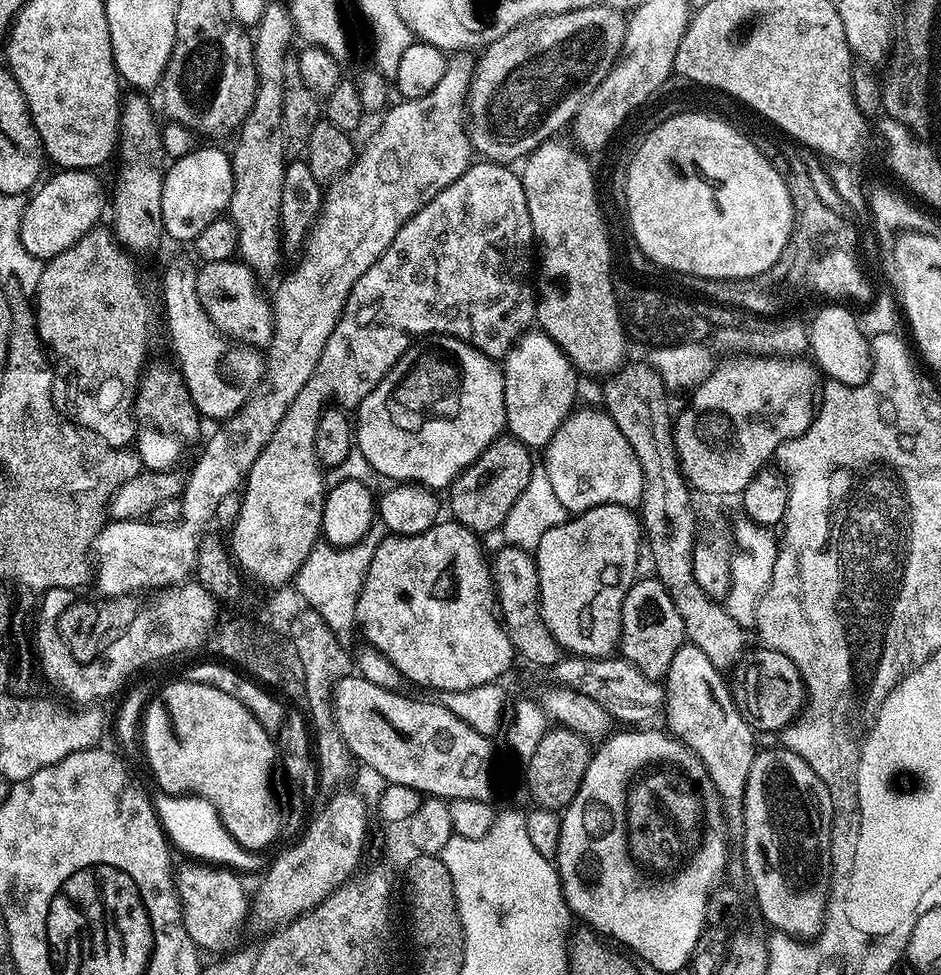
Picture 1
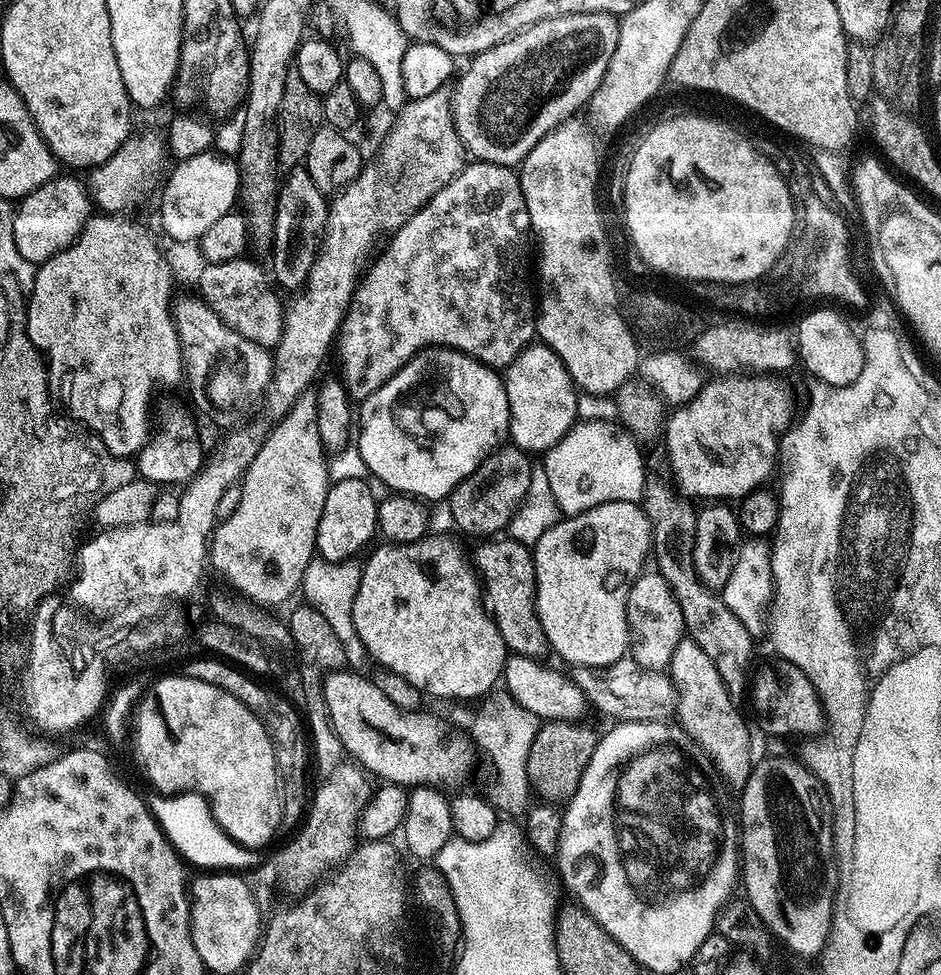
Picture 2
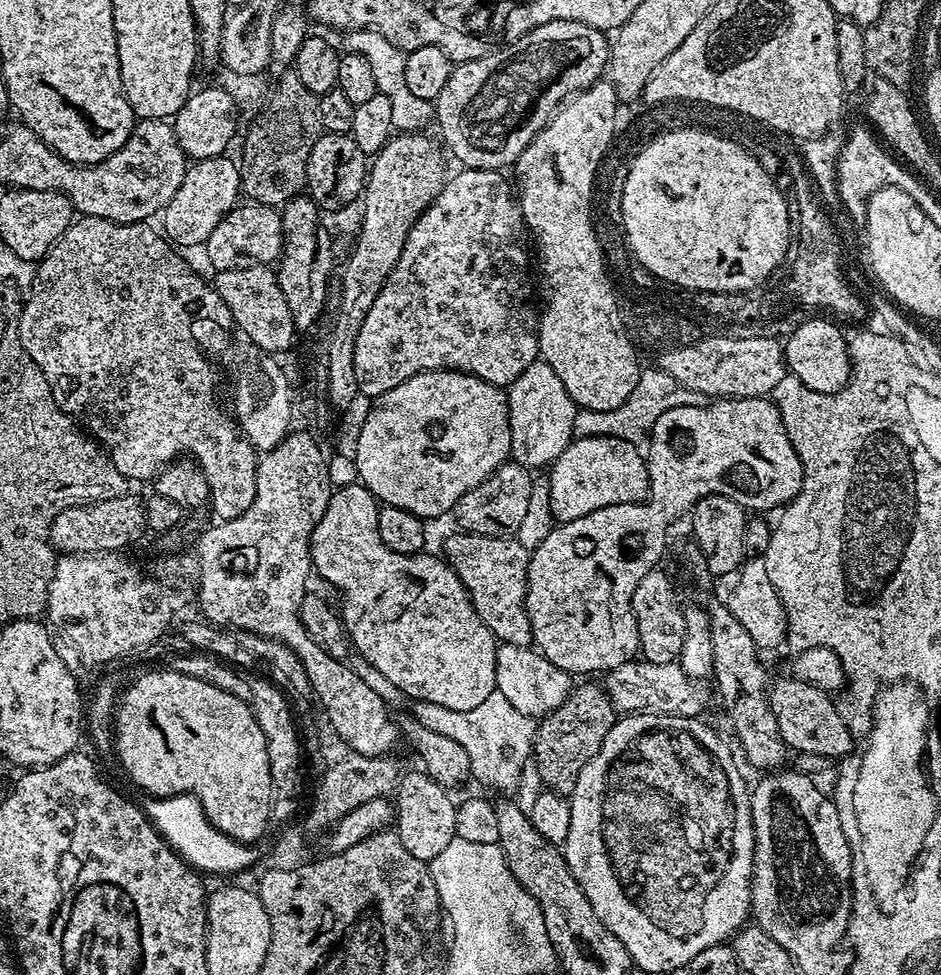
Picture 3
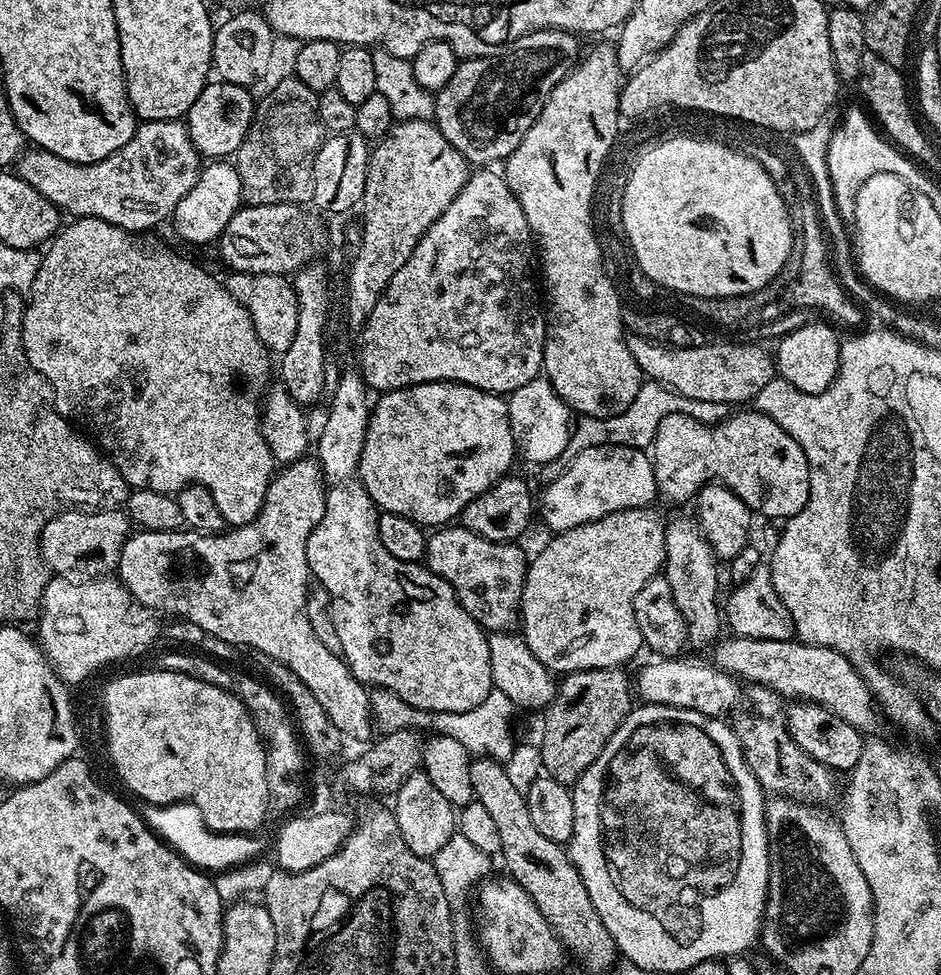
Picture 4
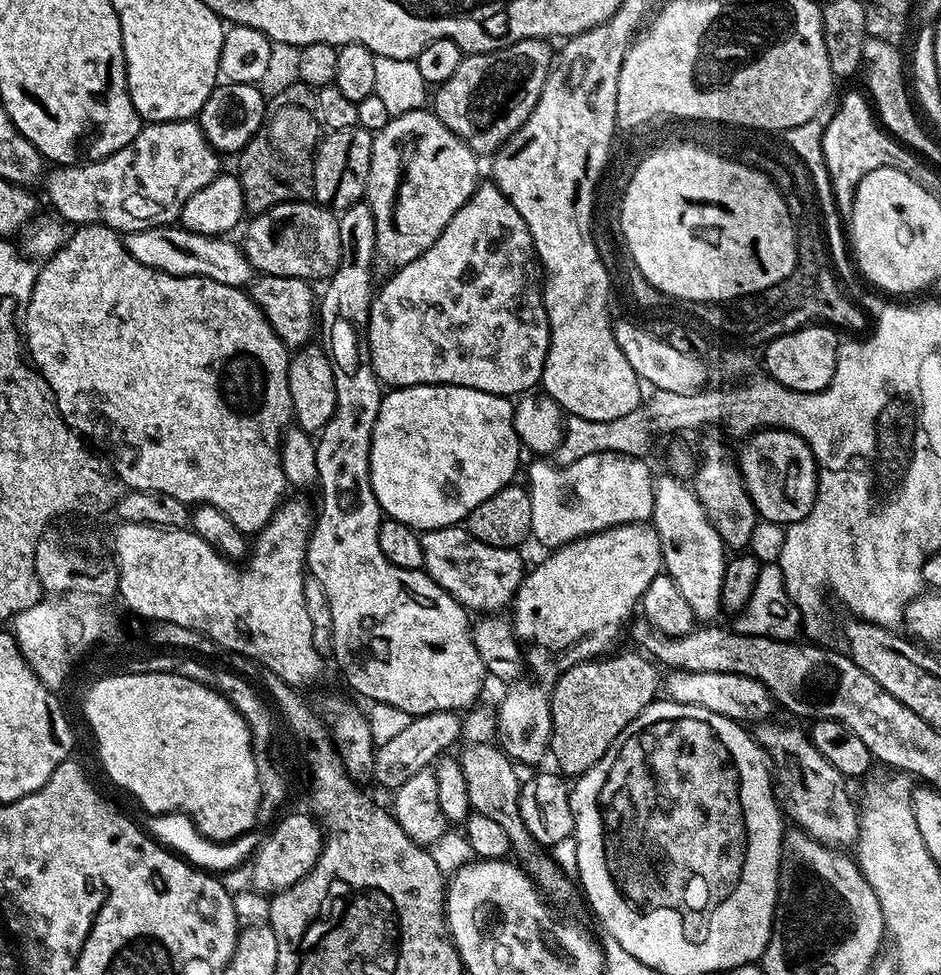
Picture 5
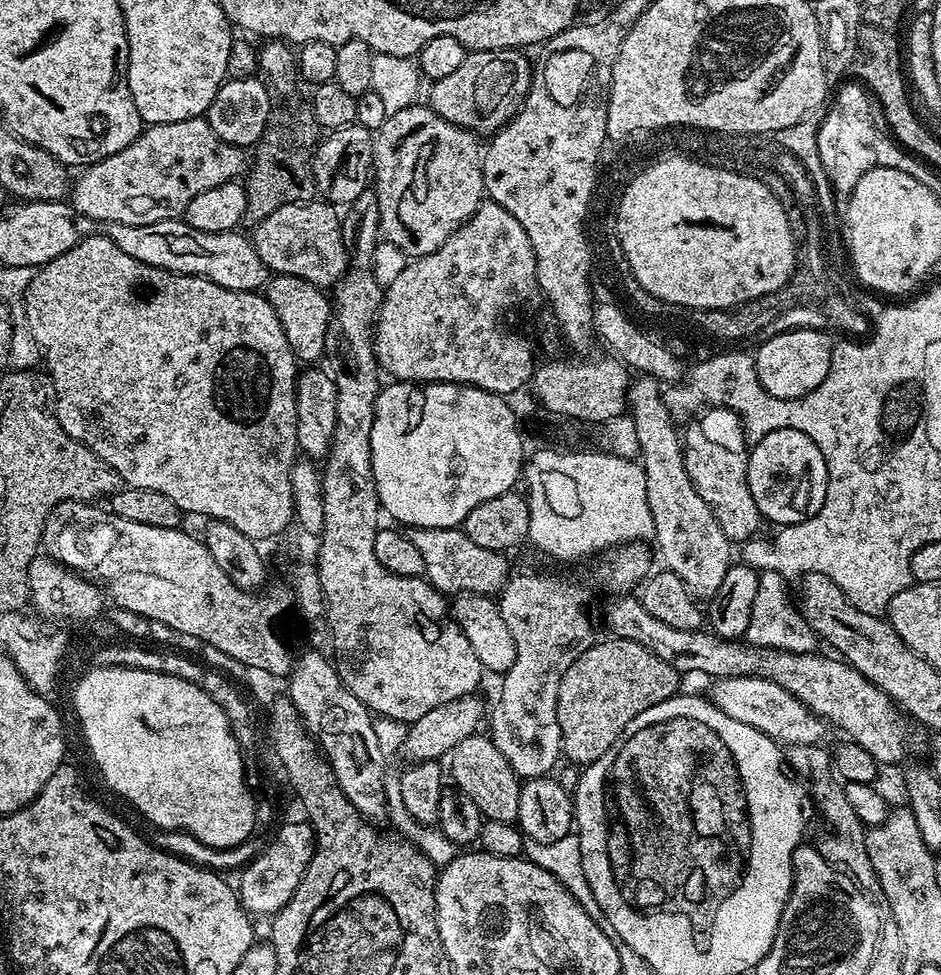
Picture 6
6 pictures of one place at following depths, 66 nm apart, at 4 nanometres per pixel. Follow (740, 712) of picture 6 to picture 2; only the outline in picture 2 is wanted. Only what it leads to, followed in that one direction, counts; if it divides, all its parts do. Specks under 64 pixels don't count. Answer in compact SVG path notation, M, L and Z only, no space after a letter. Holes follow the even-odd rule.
M625 658L608 664L604 668L576 668L574 679L578 687L584 691L585 701L592 704L604 716L609 716L609 721L623 722L626 720L662 720L676 716L676 707L680 705L680 695L676 689L671 675L667 671L655 672L649 668L644 668L631 658Z

